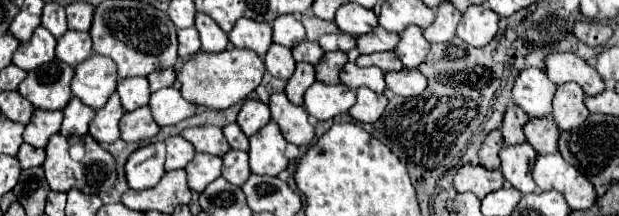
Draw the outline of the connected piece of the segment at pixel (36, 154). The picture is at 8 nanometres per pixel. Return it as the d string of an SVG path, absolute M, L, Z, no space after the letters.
M22 144L20 152L16 154L20 168L32 168L32 166L42 166L44 162L44 150L42 148L34 148L30 144Z

